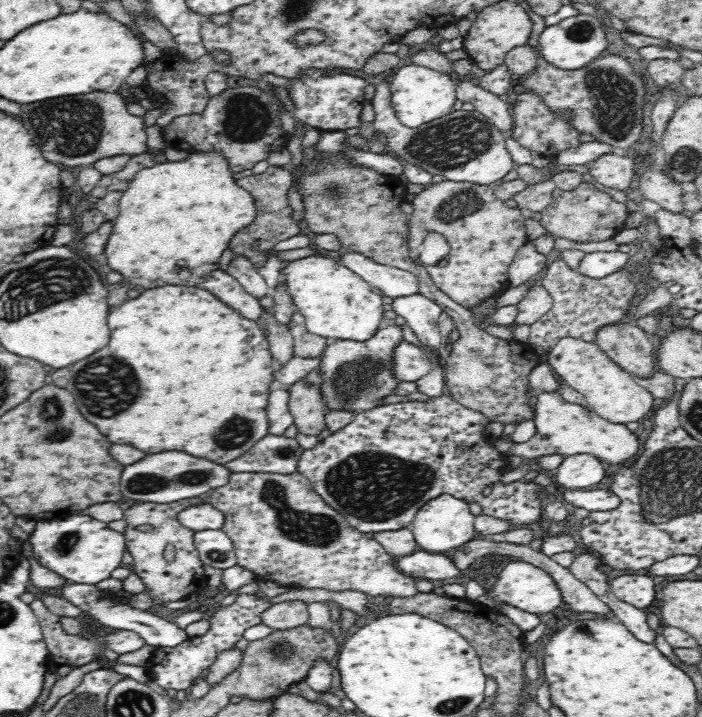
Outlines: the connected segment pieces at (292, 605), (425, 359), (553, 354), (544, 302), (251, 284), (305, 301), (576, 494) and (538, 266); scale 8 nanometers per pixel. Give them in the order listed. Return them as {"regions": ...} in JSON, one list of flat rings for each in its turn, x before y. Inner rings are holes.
{"regions":[[[285,601,262,611,261,622,275,630,288,630,308,623,309,612,304,601]],[[404,339,392,354,392,375,401,382,415,382,432,371,432,360,425,350]],[[564,338,551,349,548,361,558,379,586,397,588,408,603,419,625,425,644,418,653,409,652,402,655,398,647,388,636,383,636,378,614,363,595,342]],[[542,285,530,287,517,308,518,316,513,328,522,324,531,326,552,309,551,294]],[[235,254,225,271,240,281,250,295,257,299,266,296,266,292,268,292,266,281,262,274,258,273,258,268,254,266,254,263,244,255]],[[330,256,299,258,283,268,285,285,294,306,306,319,305,328,312,335,328,341,364,342,383,326,387,313,382,307,385,297,350,268]],[[563,489,559,497,589,512,614,510,620,504,620,499,608,489]],[[533,242,521,246,509,266,509,286,520,286,524,282,540,274,546,266,546,255,538,252]]]}

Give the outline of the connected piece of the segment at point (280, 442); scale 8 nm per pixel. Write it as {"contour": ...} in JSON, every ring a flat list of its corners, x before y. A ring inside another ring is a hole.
{"contour":[[266,434,262,440,238,460,228,462,230,472,273,472,292,474,304,449,295,438]]}

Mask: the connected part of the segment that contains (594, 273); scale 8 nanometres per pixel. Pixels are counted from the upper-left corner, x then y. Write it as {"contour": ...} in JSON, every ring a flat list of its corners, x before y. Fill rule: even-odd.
{"contour":[[621,251,586,253,579,263,579,271,587,277,601,279,625,267,629,263,628,253]]}

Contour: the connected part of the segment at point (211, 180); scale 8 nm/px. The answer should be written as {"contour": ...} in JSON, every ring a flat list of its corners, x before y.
{"contour":[[192,152,180,162,158,163,142,168,131,179,128,190,120,199,120,214,114,222,112,236,106,244,108,266,120,272,130,284,142,288,156,288,164,284,198,286,208,272,218,270,222,252,228,248,232,236,251,224,256,216,255,198,238,188,232,178,229,162,219,152]]}

